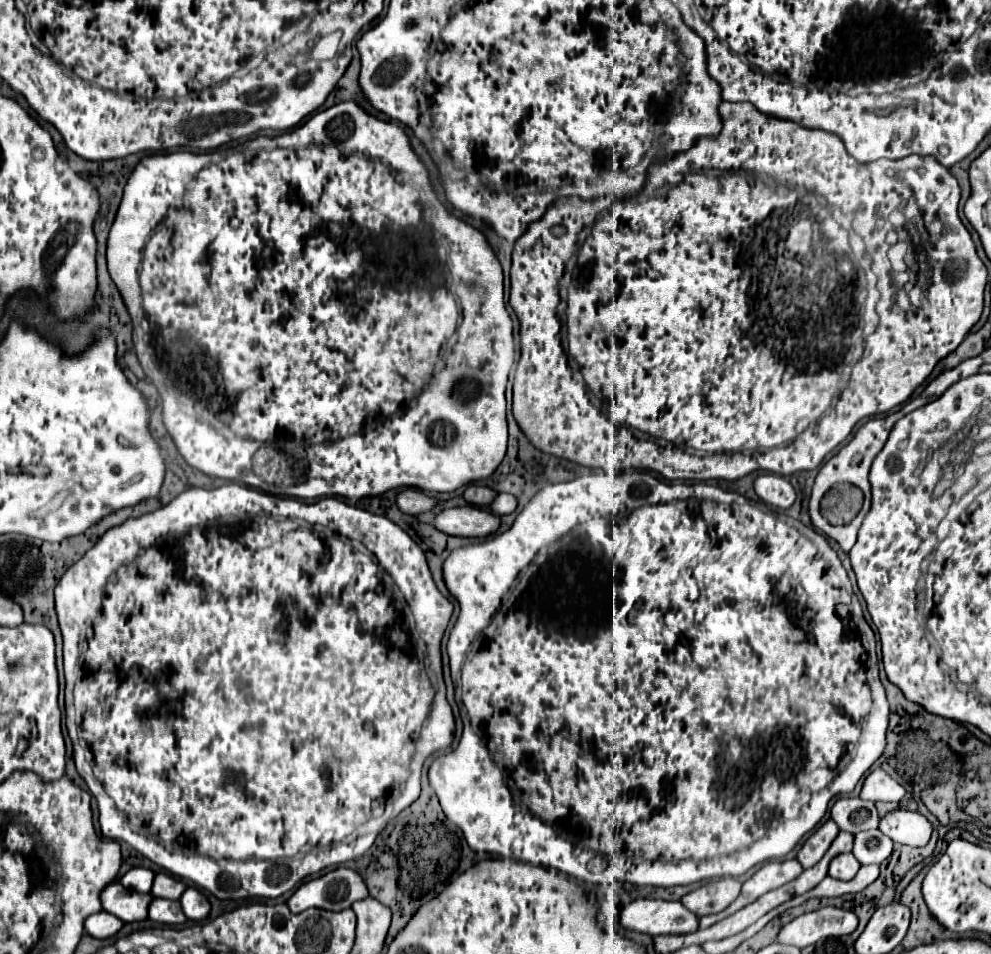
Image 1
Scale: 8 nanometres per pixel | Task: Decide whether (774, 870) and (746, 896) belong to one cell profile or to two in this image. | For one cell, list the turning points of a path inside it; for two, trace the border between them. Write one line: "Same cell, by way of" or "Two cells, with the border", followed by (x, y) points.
Same cell, by way of (761, 885)

